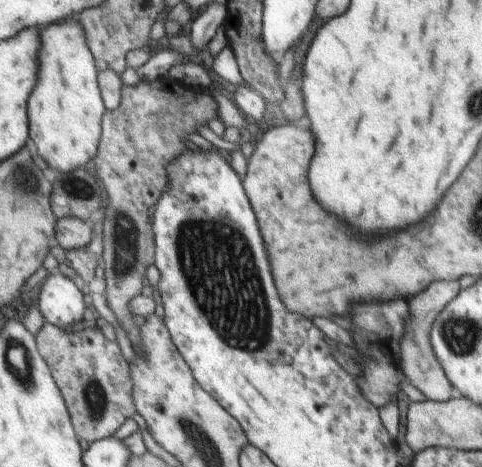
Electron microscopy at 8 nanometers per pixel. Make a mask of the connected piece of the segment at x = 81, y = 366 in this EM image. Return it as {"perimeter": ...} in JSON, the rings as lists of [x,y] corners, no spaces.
{"perimeter":[[[44,322],[36,333],[36,348],[62,395],[78,438],[94,442],[112,437],[118,426],[136,412],[128,363],[122,362],[120,348],[94,327],[87,332],[67,333],[64,328]]]}

